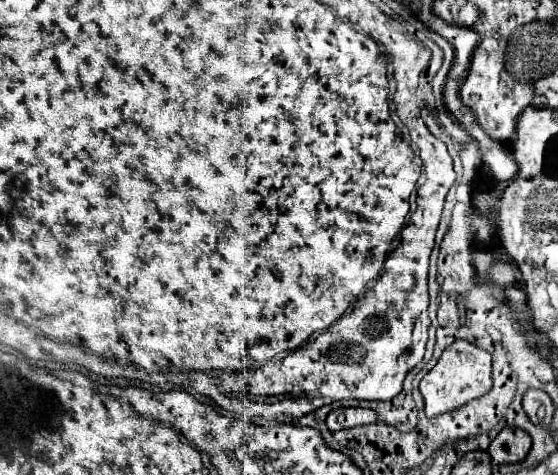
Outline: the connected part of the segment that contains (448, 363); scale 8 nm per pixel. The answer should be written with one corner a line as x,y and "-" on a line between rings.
465,339
453,341
443,351
437,365
419,383
419,391
425,399
425,415
427,417
435,417
435,415
441,415
441,413
455,411
455,409
463,407
465,403
489,393
491,387
493,387
491,355
485,349
473,345

